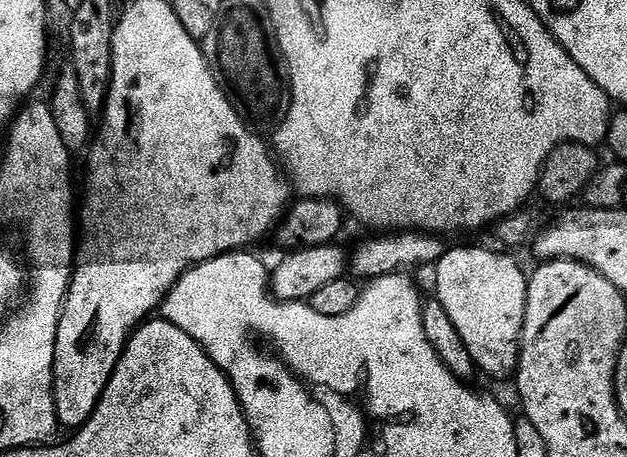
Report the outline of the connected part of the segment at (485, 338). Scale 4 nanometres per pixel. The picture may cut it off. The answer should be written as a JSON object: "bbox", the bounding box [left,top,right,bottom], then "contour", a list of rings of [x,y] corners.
{"bbox":[435,245,529,379],"contour":[[[454,245],[437,261],[435,298],[443,304],[447,316],[451,316],[451,324],[455,324],[455,332],[459,332],[467,352],[471,352],[471,360],[478,371],[489,378],[512,379],[517,372],[517,357],[521,354],[521,329],[525,323],[529,280],[526,271],[521,271],[516,260],[509,255],[512,253],[497,250],[484,250],[481,246]]]}

